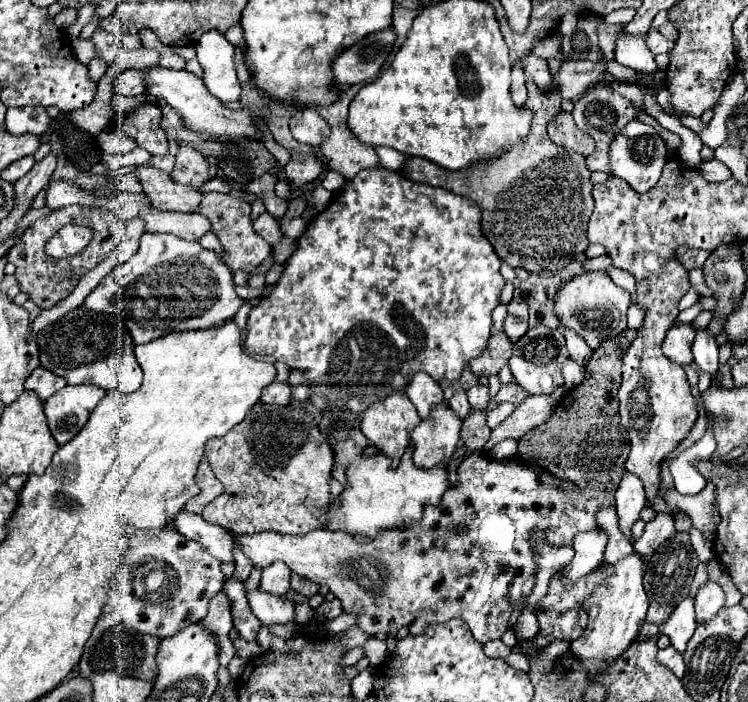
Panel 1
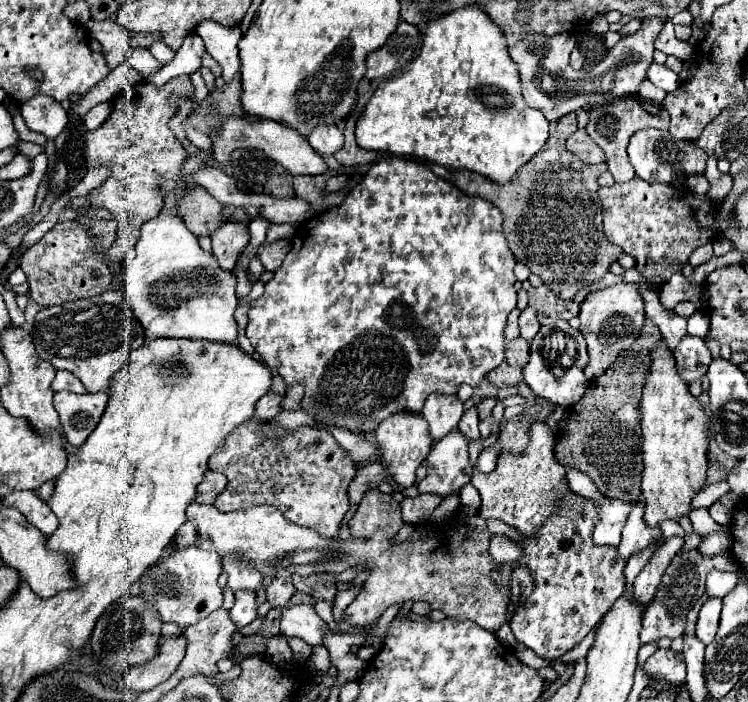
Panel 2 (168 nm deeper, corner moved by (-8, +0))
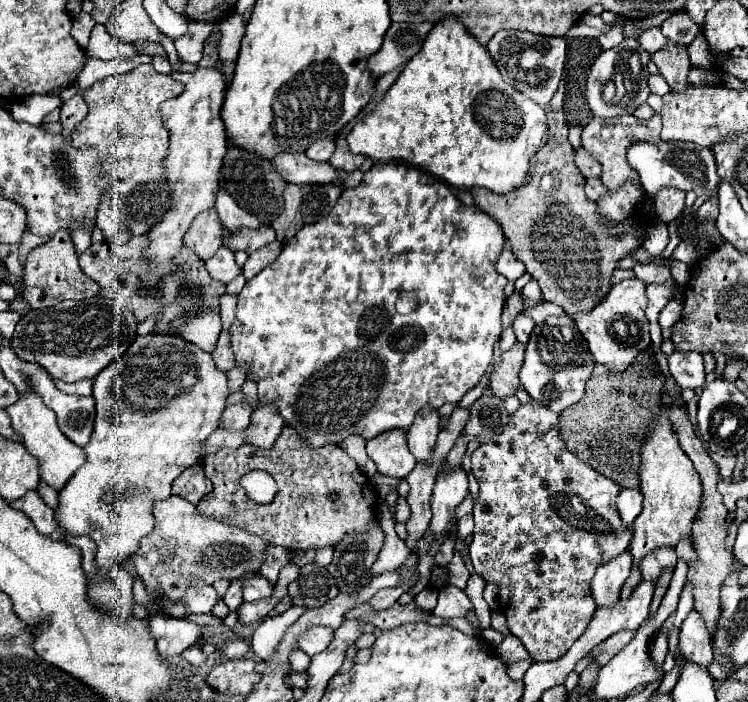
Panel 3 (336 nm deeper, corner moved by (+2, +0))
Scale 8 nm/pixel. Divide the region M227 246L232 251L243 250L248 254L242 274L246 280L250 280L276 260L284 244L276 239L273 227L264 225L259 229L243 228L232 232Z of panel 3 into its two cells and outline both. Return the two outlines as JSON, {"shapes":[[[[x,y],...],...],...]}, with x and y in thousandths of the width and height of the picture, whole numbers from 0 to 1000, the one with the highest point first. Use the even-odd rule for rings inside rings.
{"shapes":[[[[350,322],[346,326],[325,325],[318,330],[310,330],[303,350],[310,358],[328,358],[337,362],[350,350],[357,350],[369,340],[369,330],[362,322]]],[[[368,340],[366,345],[357,348],[357,350],[350,350],[346,356],[337,362],[332,362],[330,373],[328,379],[324,380],[324,390],[329,399],[340,396],[342,390],[346,390],[352,382],[364,376],[369,370],[373,360],[378,353],[380,348]]]]}

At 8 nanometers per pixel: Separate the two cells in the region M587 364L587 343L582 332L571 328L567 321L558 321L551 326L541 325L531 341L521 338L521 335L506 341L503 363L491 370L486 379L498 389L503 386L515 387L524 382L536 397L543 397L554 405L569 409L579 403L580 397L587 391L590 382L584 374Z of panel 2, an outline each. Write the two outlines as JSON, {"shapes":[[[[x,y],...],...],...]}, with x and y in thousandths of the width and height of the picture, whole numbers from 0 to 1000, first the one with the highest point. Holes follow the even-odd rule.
{"shapes":[[[[746,457],[737,464],[723,463],[709,486],[707,513],[698,526],[699,541],[717,566],[761,583],[774,574],[785,557],[789,544],[781,533],[785,519],[785,489],[774,469],[763,467],[758,457]]],[[[686,481],[676,486],[675,511],[667,523],[660,524],[651,533],[650,540],[664,550],[684,551],[701,544],[698,526],[707,513],[709,486],[697,481]]]]}

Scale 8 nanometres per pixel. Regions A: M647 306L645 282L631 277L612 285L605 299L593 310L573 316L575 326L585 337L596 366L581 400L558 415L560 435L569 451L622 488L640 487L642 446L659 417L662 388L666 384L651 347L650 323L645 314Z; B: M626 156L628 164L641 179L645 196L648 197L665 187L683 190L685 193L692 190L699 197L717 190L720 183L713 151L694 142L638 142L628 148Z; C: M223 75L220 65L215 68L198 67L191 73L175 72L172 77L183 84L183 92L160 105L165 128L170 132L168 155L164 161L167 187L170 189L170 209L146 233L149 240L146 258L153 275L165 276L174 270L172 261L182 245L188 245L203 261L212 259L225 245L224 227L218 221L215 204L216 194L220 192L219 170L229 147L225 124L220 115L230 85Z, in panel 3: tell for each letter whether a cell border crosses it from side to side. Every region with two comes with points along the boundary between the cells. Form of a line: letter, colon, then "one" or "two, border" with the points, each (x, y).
A: two, border (650, 346), (640, 351), (620, 373), (612, 371), (606, 365), (596, 363)
B: one
C: two, border (215, 209), (211, 208), (201, 211), (190, 222), (182, 237), (184, 244)

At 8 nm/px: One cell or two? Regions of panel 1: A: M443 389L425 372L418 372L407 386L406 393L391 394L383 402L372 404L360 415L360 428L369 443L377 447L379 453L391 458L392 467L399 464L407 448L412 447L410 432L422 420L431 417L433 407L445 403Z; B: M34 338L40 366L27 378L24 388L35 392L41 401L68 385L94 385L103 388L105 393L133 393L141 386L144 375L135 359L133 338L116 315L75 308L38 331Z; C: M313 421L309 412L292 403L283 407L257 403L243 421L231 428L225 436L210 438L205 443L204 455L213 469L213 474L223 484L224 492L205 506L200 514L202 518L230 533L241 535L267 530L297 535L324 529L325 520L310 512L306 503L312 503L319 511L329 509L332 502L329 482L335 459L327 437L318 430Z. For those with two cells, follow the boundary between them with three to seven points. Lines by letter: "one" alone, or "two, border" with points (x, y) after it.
A: two, border (406, 392), (406, 396), (422, 419)
B: two, border (40, 365), (60, 375), (67, 385)
C: one

